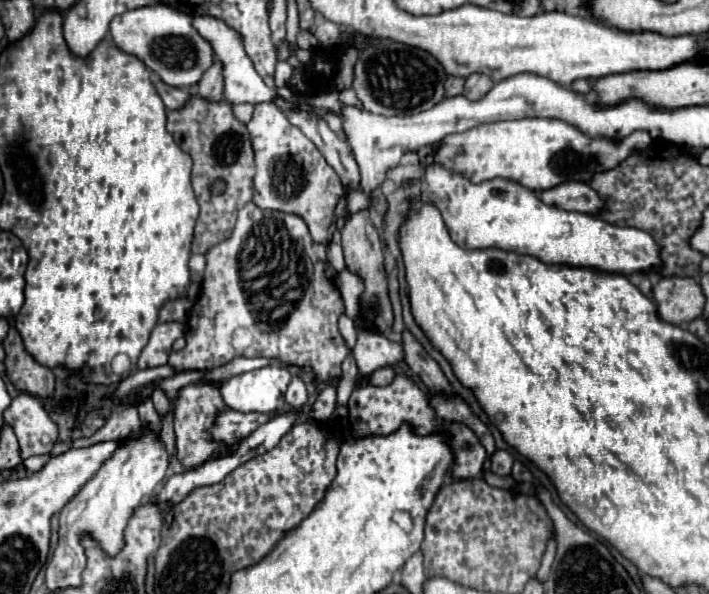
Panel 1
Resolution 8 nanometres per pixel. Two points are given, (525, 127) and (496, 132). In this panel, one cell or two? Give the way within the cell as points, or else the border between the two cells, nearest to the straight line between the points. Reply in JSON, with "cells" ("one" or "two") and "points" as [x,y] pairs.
{"cells":"one","points":[[520,136]]}

